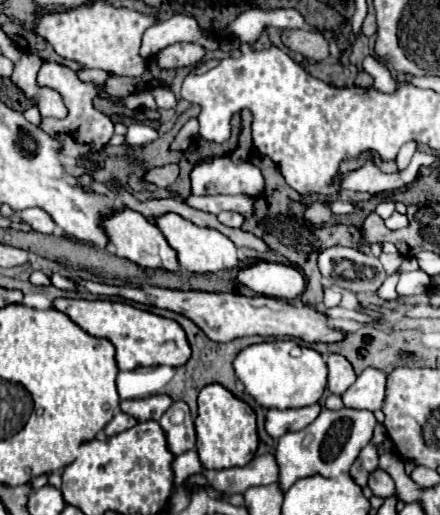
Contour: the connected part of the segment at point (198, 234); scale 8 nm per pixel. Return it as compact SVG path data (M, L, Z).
M164 213L164 215L158 215L154 219L156 219L158 229L164 233L168 245L172 245L172 249L176 249L176 257L178 257L180 267L184 271L190 271L190 273L216 273L216 271L230 269L230 267L238 265L236 245L226 235L222 235L220 231L210 229L210 227L198 227L198 225L194 225L192 221L184 219L178 213Z

